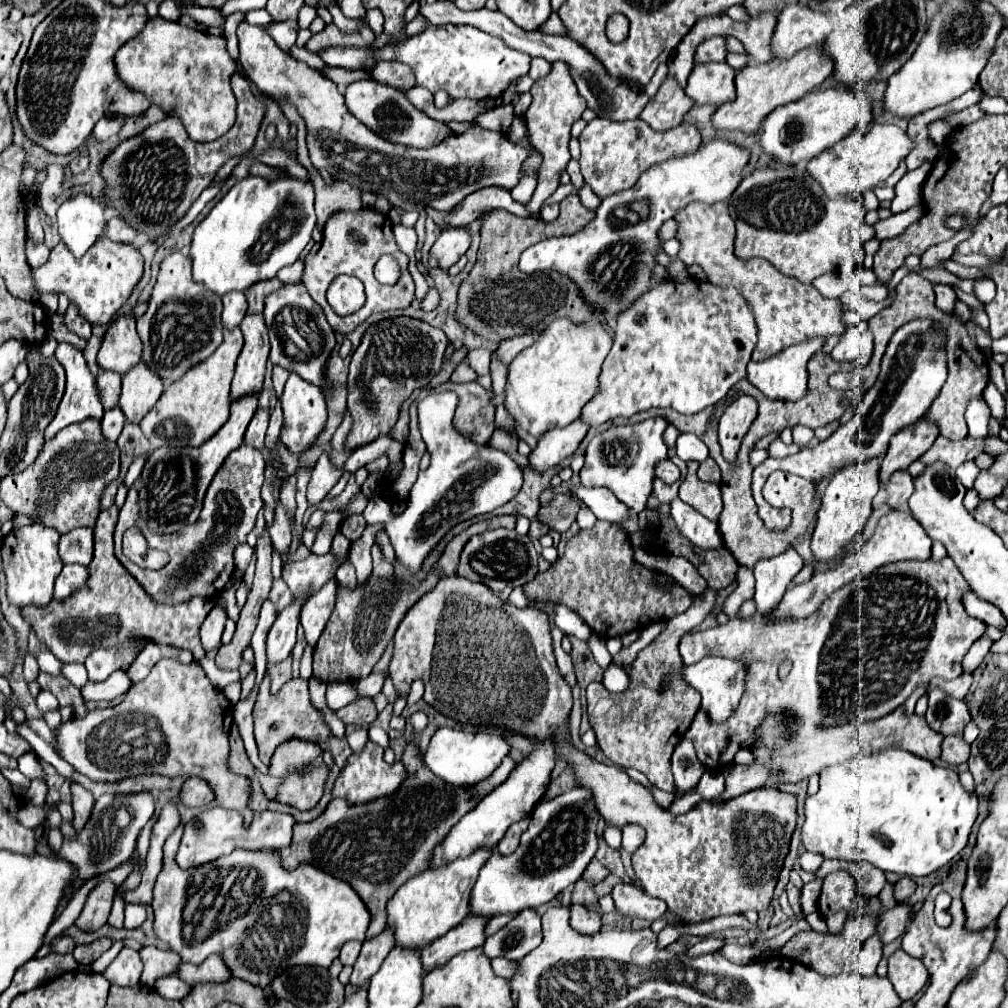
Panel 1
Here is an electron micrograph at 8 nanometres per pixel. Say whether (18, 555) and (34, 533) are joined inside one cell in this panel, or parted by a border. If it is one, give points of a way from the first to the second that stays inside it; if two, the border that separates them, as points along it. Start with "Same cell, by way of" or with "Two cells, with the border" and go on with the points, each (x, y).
Same cell, by way of (20, 548)

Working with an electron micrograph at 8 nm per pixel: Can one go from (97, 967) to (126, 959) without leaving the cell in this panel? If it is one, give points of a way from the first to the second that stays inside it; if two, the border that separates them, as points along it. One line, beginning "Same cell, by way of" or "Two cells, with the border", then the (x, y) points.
Two cells, with the border (103, 974), (105, 968), (115, 960), (117, 954), (125, 946)

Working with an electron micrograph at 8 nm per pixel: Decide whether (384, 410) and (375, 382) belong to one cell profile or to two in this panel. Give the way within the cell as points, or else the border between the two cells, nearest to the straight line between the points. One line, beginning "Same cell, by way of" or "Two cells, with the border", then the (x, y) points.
Same cell, by way of (379, 397)

